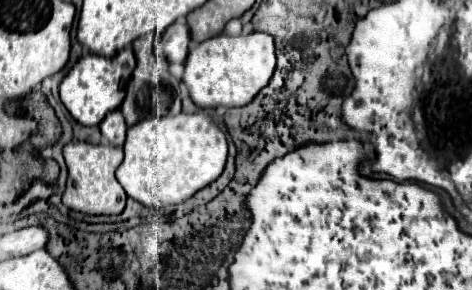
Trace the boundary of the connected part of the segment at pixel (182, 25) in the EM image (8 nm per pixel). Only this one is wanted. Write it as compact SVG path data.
M180 18L164 32L164 54L168 62L184 62L188 54L188 42L190 42L190 30L186 26L186 20Z

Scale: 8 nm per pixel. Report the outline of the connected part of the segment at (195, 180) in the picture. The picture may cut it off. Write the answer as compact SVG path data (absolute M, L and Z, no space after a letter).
M184 112L178 116L154 116L128 128L124 162L116 170L116 178L136 202L162 208L180 204L214 182L224 170L226 154L226 136L210 116Z

